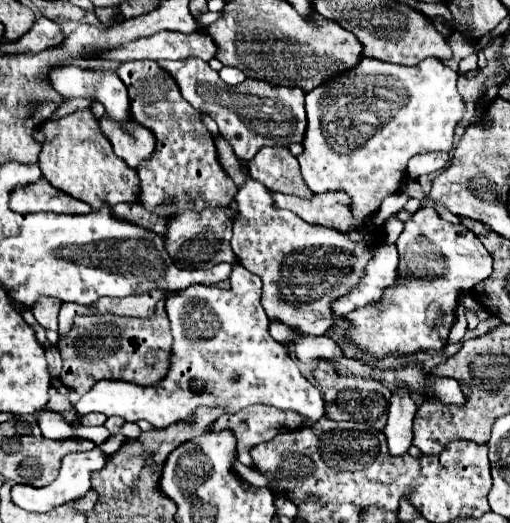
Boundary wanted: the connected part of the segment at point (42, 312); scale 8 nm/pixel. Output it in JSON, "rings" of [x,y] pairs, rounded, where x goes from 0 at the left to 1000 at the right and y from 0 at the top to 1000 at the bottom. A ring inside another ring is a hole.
{"rings":[[[86,568],[86,572],[78,572],[78,579],[67,583],[63,598],[82,625],[110,633],[114,629],[114,591],[118,591],[118,583],[122,583],[118,572]]]}

